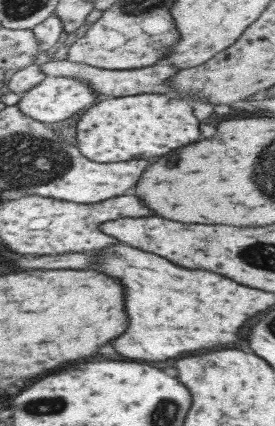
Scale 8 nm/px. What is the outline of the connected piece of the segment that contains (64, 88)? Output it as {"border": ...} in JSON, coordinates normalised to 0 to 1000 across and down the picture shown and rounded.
{"border":[[[171,178],[149,188],[149,195],[127,197],[116,207],[91,211],[76,221],[76,232],[58,249],[73,254],[76,265],[167,291],[229,284],[229,279],[273,270],[291,256],[316,258],[371,230],[356,214],[324,204],[320,195],[305,195],[291,185],[244,178]]]}

